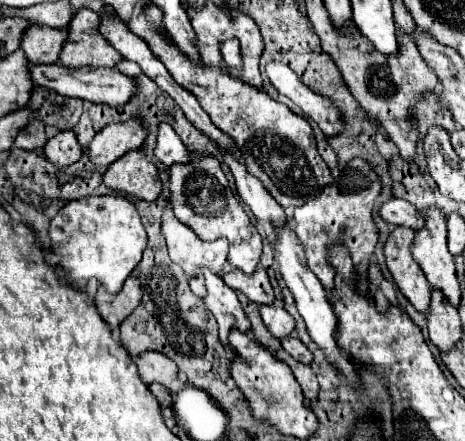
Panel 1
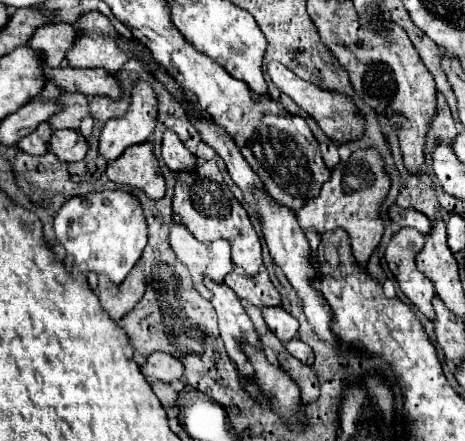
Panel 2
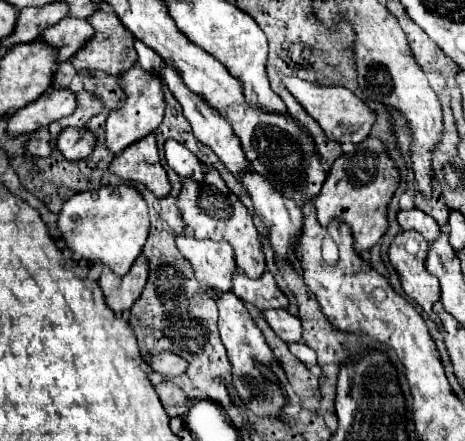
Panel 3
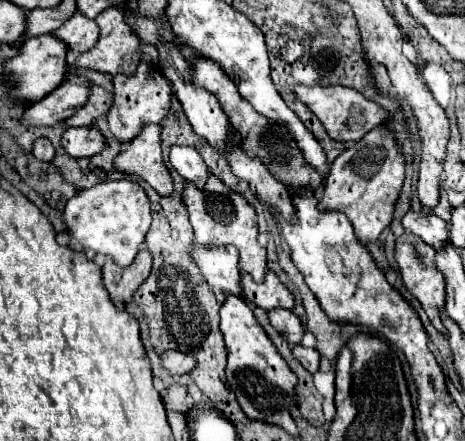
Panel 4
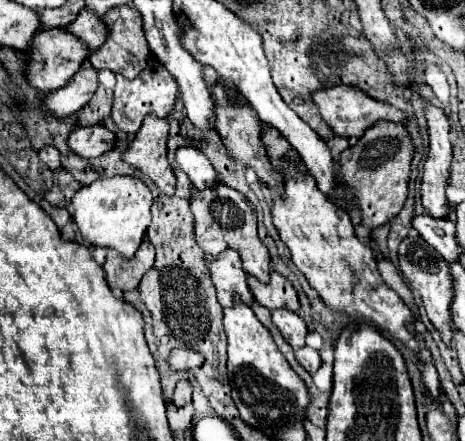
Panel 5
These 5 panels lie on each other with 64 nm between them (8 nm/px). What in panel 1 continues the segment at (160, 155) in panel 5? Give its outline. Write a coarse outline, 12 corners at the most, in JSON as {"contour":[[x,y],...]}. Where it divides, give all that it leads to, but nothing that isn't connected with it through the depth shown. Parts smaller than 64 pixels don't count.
{"contour":[[142,148],[110,164],[104,184],[154,202],[158,168]]}

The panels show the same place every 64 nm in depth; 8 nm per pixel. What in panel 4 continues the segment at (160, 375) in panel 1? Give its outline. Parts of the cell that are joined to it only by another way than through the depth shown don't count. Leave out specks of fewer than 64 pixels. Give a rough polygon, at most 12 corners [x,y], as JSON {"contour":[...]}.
{"contour":[[168,350],[162,364],[170,374],[186,374],[196,368],[196,358]]}

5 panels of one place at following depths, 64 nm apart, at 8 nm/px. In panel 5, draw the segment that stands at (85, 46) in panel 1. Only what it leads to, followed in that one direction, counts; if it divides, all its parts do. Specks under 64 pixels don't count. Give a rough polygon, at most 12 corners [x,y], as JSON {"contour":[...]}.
{"contour":[[140,12],[104,14],[104,46],[88,56],[96,70],[136,78],[150,54]]}

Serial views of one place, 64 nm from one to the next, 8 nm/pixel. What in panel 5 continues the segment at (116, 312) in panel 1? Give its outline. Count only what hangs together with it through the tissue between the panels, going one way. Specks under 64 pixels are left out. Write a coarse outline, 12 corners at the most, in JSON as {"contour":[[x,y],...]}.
{"contour":[[144,238],[128,260],[108,248],[106,280],[120,292],[134,290],[154,264]]}

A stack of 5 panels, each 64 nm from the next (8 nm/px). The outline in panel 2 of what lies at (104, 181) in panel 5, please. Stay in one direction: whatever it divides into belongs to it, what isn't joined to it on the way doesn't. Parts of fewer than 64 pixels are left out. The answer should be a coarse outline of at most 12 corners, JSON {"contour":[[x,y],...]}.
{"contour":[[122,190],[70,198],[54,232],[78,268],[120,284],[148,228]]}

